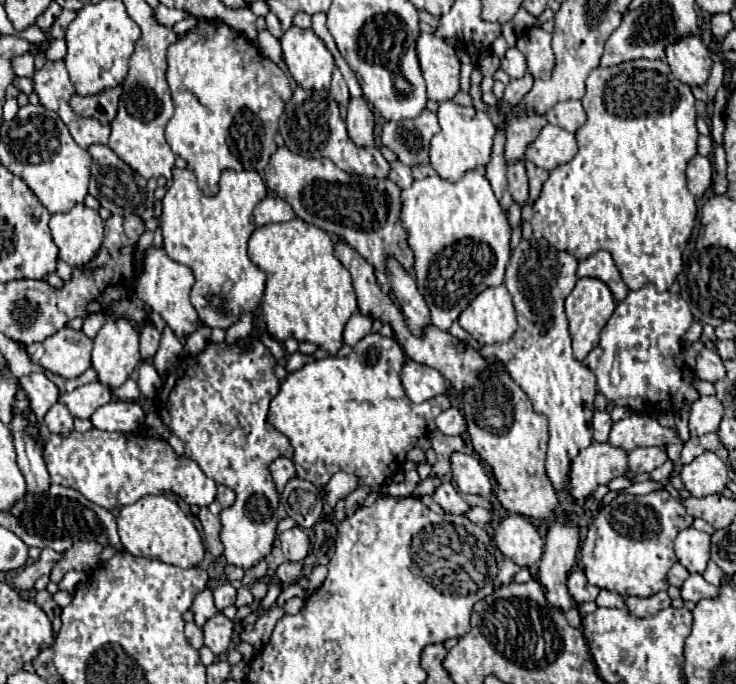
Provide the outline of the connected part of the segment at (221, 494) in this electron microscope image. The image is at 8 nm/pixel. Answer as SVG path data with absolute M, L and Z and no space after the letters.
M219 486L219 490L217 490L217 502L219 502L223 508L229 508L229 506L235 502L235 492L233 492L233 488L229 488L229 486Z

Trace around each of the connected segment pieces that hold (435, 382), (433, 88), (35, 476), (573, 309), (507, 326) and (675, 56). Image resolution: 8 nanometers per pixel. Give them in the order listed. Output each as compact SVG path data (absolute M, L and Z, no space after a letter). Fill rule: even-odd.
M407 360L403 364L399 378L403 382L403 388L405 388L407 396L413 402L429 400L433 396L445 394L445 390L447 390L447 384L437 370L425 366L425 364L413 362L413 360Z
M423 32L417 40L417 56L427 82L427 98L435 102L451 100L461 90L461 62L455 54L455 48L449 46L443 38Z
M13 416L11 422L11 432L15 438L15 448L17 448L17 464L21 474L25 476L27 482L27 492L45 492L45 488L49 488L51 480L49 480L49 472L47 466L43 462L43 448L37 440L25 436L23 428L27 426L25 416Z
M579 278L575 288L571 290L571 294L565 300L565 314L569 320L569 332L571 332L571 340L573 340L573 354L577 360L583 360L593 348L597 348L599 344L599 334L603 330L603 326L607 324L609 316L615 310L615 300L611 290L607 288L607 284L603 284L597 278Z
M505 286L487 288L459 316L459 326L479 344L497 344L511 340L517 330L513 300Z
M685 36L677 40L665 48L665 58L673 76L687 86L703 86L713 66L711 52L699 36Z

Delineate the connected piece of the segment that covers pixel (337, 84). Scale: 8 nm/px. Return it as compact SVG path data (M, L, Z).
M339 70L333 72L333 82L331 82L331 90L329 92L339 104L343 104L343 106L349 104L349 90L347 90L347 84L345 84L345 80L343 80Z

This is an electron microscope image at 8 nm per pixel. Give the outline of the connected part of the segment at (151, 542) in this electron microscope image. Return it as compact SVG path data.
M147 494L135 504L123 506L121 514L117 518L119 524L119 536L123 546L133 556L143 558L157 558L165 564L173 564L179 568L195 568L201 564L205 556L205 546L199 530L195 524L187 518L187 514L179 508L179 504L163 494Z

